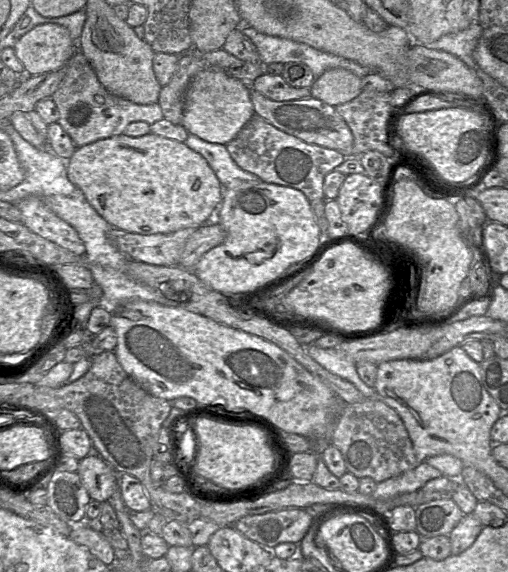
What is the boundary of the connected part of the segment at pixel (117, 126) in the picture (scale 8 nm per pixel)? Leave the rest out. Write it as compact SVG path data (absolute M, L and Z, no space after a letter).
M80 50L64 66L63 80L50 98L59 111L57 123L70 136L76 148L123 134L131 122L142 121L152 125L164 118L158 102L140 105L108 92Z

